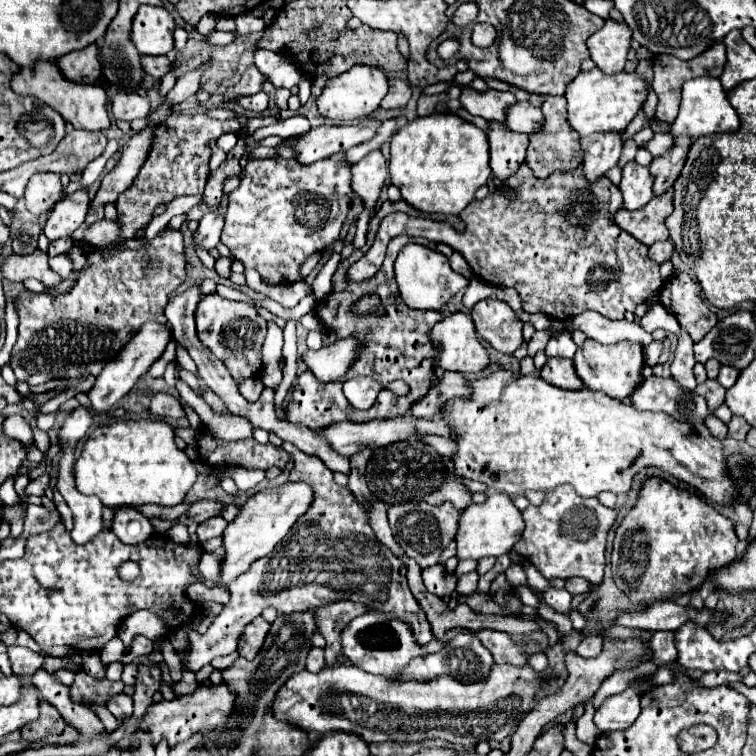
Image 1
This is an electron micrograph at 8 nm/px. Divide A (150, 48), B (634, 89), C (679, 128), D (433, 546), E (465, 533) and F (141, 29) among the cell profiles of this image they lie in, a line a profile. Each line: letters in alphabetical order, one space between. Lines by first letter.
A F
B
C
D
E

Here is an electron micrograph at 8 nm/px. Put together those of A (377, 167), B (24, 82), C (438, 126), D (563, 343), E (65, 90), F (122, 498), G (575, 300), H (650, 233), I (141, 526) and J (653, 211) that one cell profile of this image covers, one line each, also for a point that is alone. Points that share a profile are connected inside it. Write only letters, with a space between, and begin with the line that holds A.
A
B E
C
D
F
G
H J
I

